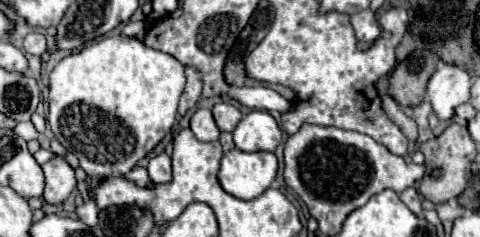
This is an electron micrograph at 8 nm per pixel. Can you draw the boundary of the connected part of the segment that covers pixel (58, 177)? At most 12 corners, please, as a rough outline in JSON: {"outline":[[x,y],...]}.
{"outline":[[52,139],[56,157],[42,165],[46,203],[62,205],[74,191],[74,169]]}

